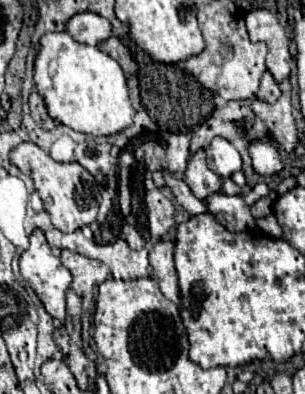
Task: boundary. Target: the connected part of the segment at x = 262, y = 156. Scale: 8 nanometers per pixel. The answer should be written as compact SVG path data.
M265 138L261 142L251 142L249 152L253 158L253 168L257 174L275 174L283 168L279 150L275 148L273 140Z

